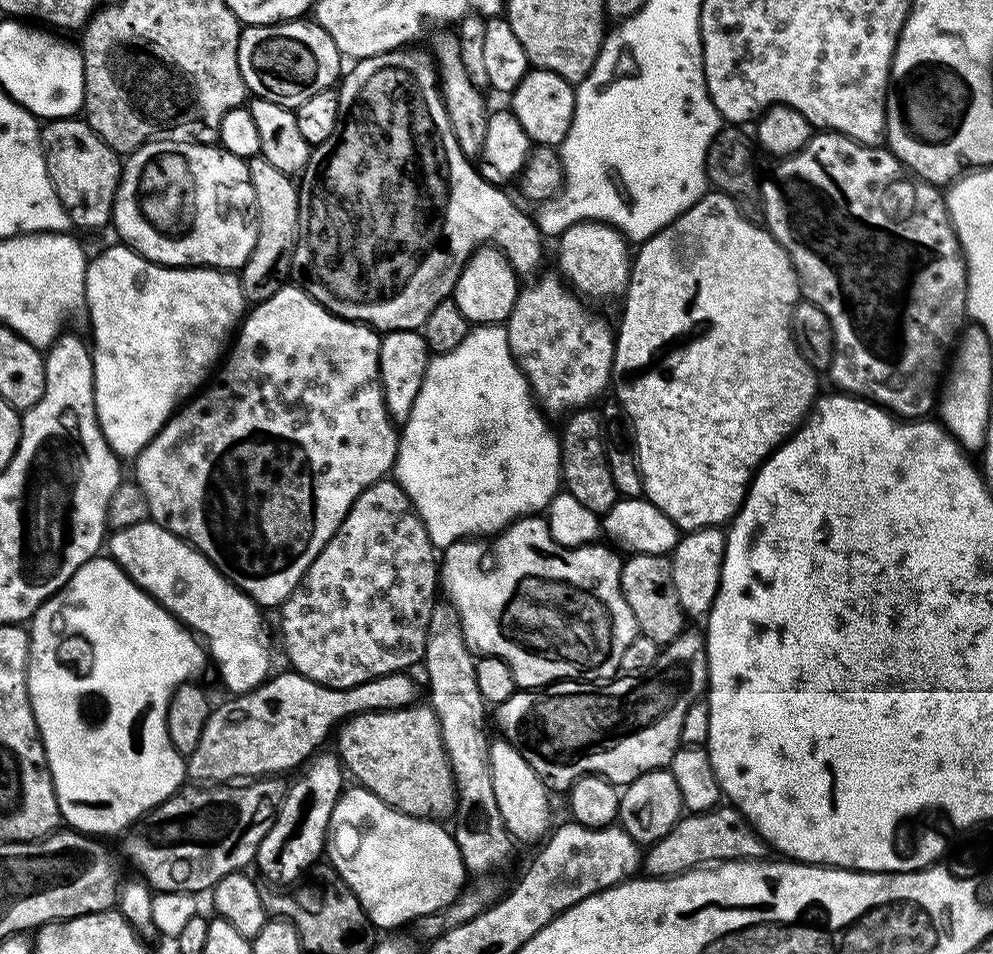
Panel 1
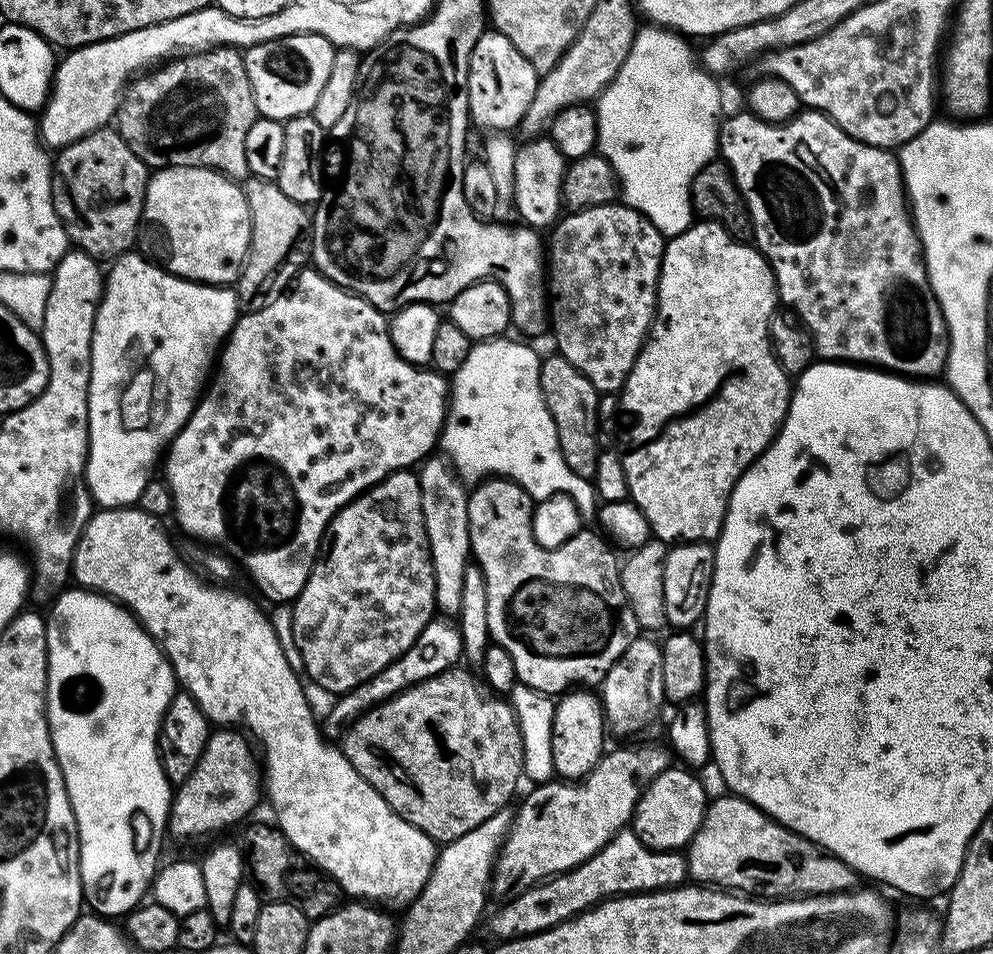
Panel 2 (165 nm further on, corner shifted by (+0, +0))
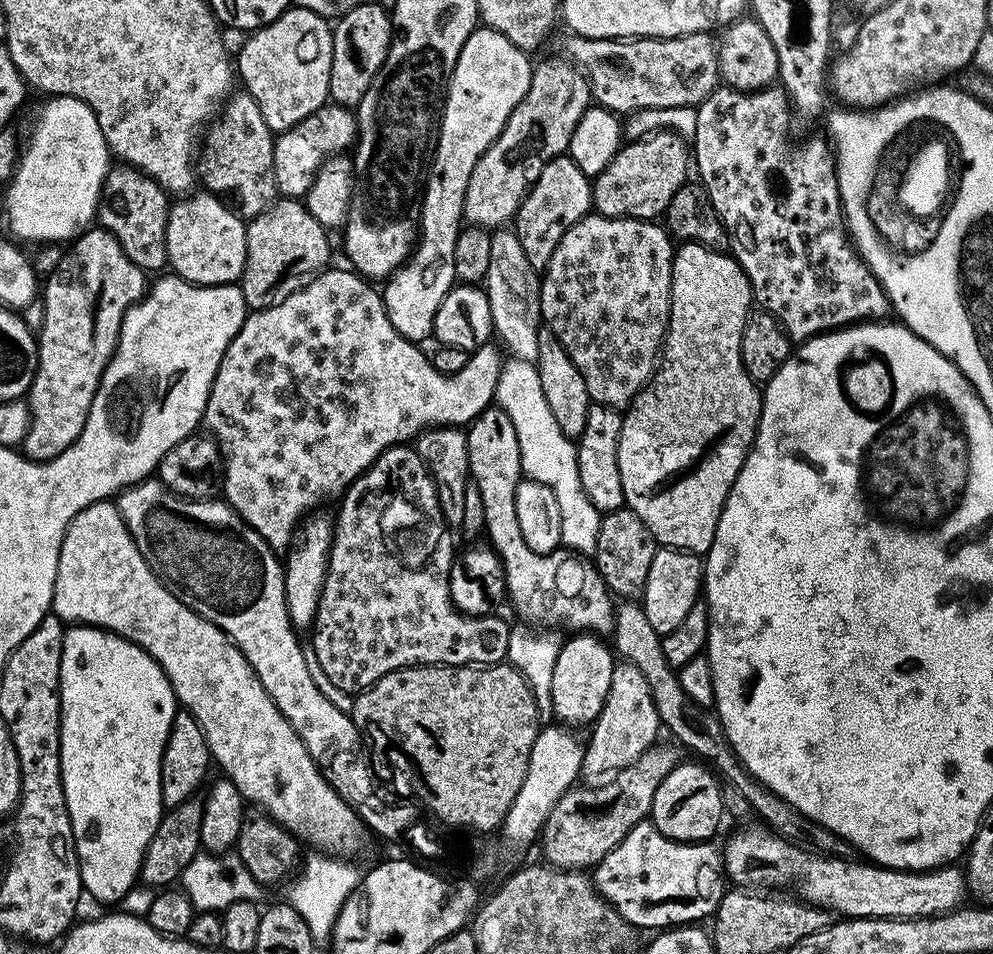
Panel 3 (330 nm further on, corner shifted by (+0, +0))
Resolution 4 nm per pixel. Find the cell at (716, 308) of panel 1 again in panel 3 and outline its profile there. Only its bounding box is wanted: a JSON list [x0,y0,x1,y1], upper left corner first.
[617,242,762,553]

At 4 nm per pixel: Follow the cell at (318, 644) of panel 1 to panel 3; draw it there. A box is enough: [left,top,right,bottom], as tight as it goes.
[310,447,513,694]

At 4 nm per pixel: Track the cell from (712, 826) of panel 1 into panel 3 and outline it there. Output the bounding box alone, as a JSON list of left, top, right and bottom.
[722,828,970,920]

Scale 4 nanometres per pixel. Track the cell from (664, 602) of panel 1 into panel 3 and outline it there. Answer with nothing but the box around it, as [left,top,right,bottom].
[594,506,657,598]

